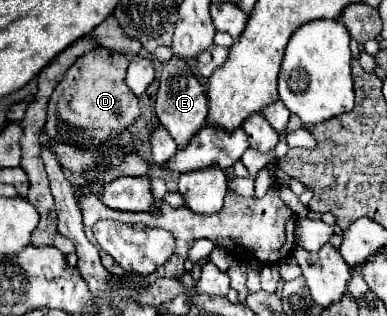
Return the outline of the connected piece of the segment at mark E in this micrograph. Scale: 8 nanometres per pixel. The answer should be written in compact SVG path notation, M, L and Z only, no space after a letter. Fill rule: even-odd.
M173 56L161 66L159 88L155 94L155 114L157 114L157 120L169 130L169 134L173 136L179 148L183 148L191 140L191 136L195 136L205 126L205 118L207 118L205 88L199 82L199 76L193 64L187 58Z

